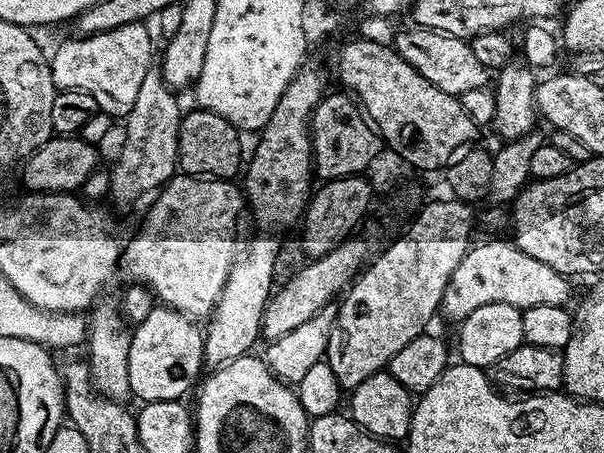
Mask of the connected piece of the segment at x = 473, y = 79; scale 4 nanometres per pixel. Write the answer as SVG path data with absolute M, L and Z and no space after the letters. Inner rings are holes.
M410 29L403 30L396 36L393 49L406 62L413 64L413 68L417 68L417 72L421 72L421 76L425 76L429 84L437 84L441 92L456 96L469 92L469 88L488 85L489 71L481 64L481 60L477 60L477 56L473 56L470 41L454 38L451 34L442 34L439 30Z

